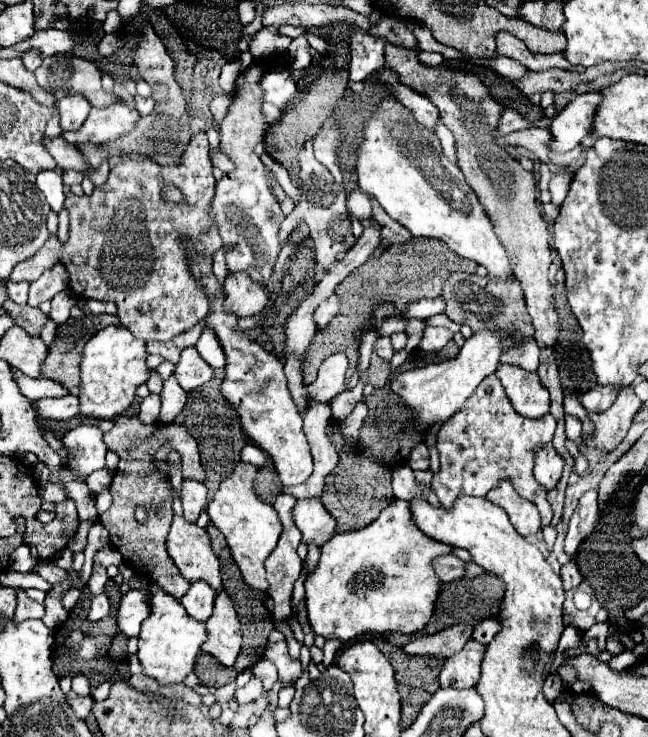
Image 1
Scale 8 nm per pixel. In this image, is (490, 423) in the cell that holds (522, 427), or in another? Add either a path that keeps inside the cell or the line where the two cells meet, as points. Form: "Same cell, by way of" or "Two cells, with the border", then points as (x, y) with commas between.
Same cell, by way of (512, 429)

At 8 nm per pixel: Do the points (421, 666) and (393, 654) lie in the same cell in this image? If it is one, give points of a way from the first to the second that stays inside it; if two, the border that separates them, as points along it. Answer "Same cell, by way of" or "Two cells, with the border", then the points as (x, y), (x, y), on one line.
Same cell, by way of (410, 673)

